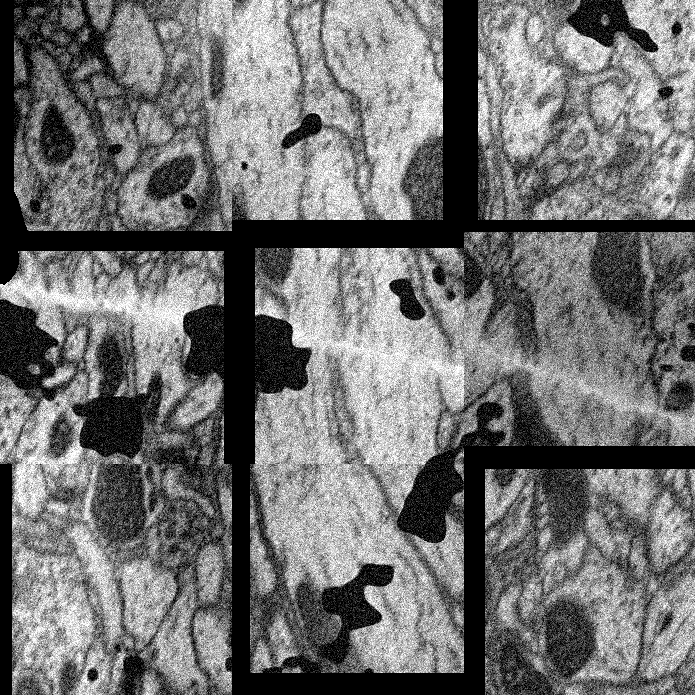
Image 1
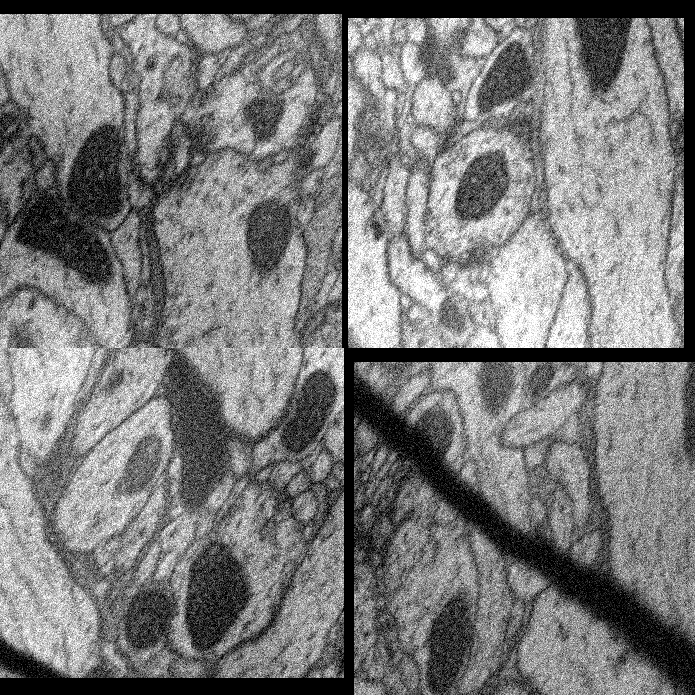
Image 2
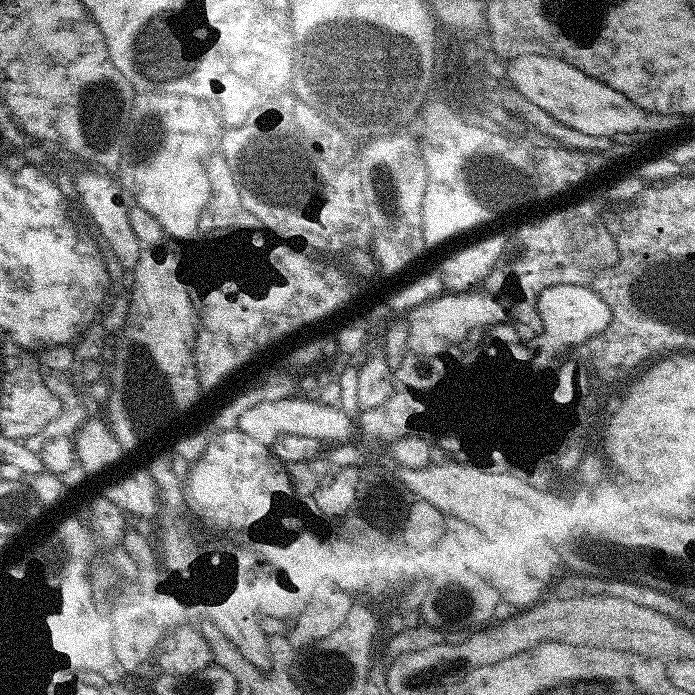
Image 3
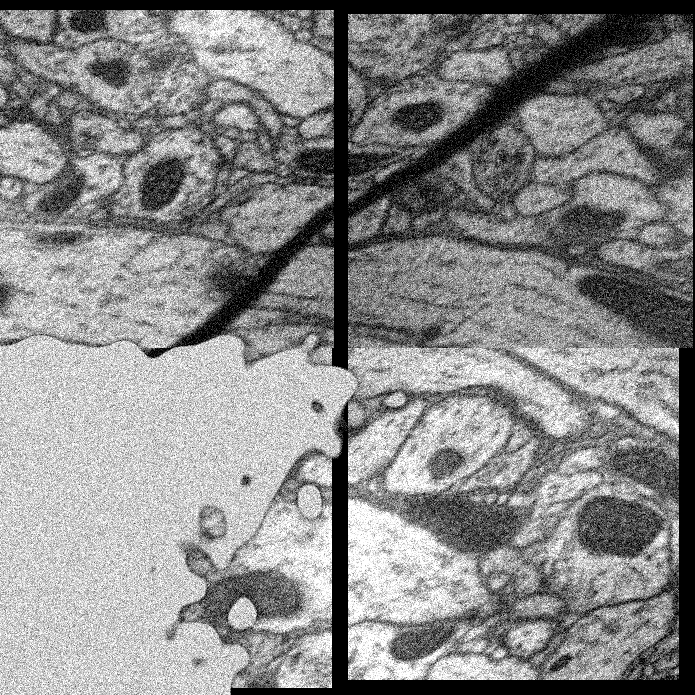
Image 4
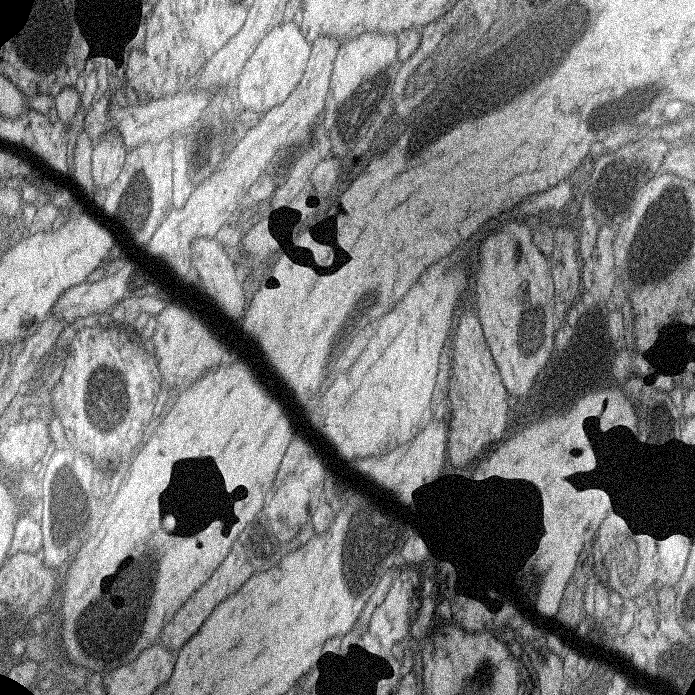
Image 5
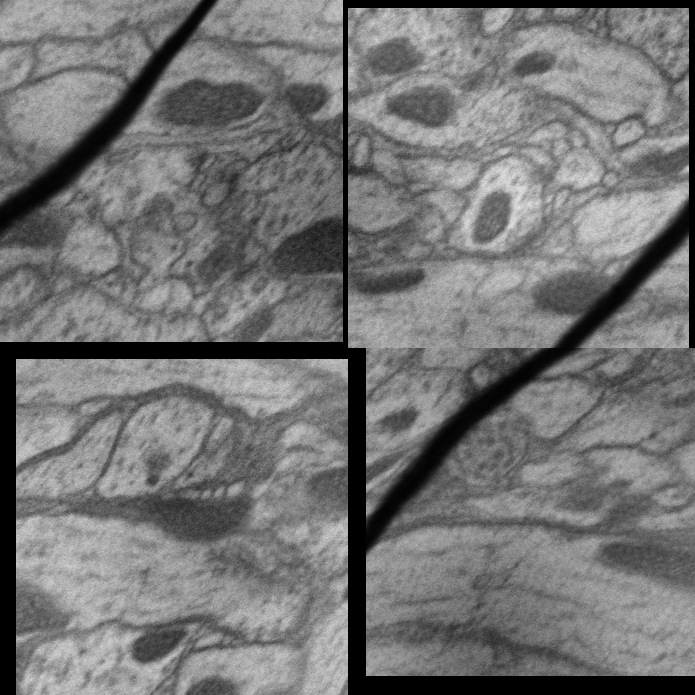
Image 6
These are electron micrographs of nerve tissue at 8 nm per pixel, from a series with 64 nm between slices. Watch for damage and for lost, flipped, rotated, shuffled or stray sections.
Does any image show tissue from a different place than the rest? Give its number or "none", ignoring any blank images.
3

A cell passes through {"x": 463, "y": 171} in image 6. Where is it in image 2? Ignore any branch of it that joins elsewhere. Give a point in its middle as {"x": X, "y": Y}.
{"x": 432, "y": 105}

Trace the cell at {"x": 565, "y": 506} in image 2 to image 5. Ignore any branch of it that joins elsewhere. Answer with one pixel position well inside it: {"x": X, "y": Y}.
{"x": 300, "y": 171}

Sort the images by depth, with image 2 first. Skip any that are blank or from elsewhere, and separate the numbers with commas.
2, 5, 4, 1, 6

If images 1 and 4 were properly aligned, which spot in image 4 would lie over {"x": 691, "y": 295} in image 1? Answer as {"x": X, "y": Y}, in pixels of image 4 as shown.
{"x": 306, "y": 667}

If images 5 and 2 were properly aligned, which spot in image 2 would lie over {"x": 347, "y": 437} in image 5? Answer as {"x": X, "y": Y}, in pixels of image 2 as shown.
{"x": 34, "y": 323}

